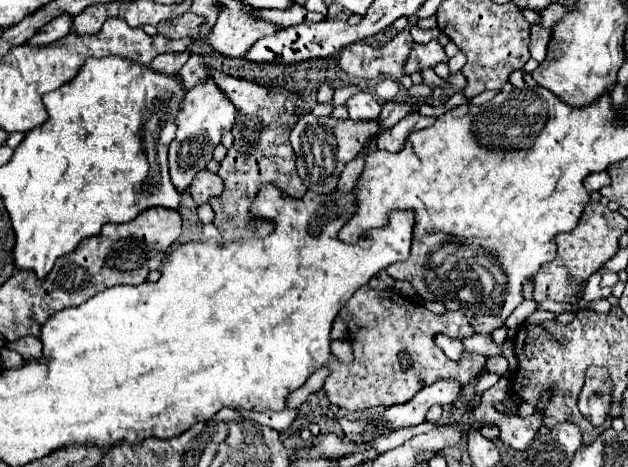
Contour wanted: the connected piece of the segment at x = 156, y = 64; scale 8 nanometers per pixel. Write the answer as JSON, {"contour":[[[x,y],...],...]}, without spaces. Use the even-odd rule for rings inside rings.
{"contour":[[[186,50],[184,52],[164,52],[150,62],[150,68],[156,68],[158,72],[178,72],[186,64],[188,58],[190,54]]]}

